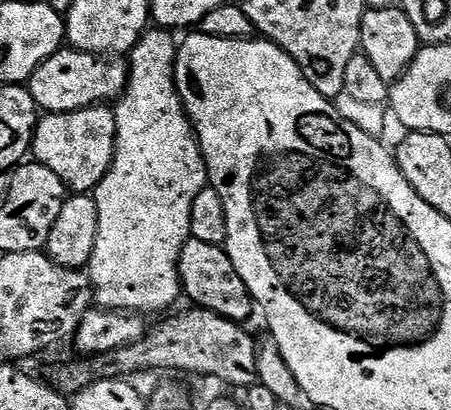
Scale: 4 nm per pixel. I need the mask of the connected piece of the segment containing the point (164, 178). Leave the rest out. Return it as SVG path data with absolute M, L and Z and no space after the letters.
M152 27L140 38L140 42L132 49L128 66L128 85L124 88L124 96L115 102L116 115L116 153L112 157L112 166L106 171L102 183L94 191L96 206L98 207L98 239L94 243L94 255L86 266L88 278L92 280L94 301L101 309L114 309L149 315L148 313L160 313L168 309L176 300L181 300L180 288L180 256L182 247L191 238L191 212L194 199L208 185L208 168L204 162L204 156L200 150L200 142L196 139L196 132L192 129L192 122L188 120L188 112L184 110L182 99L176 90L176 50L178 41L169 30Z

